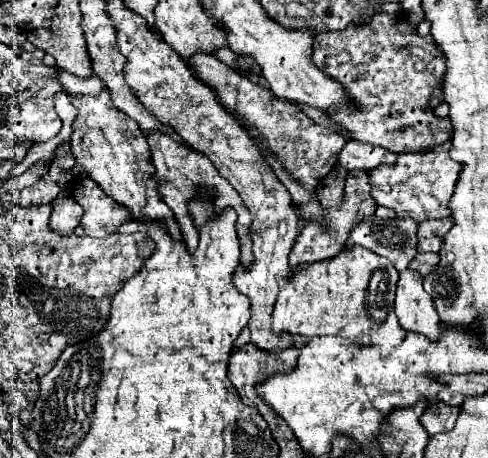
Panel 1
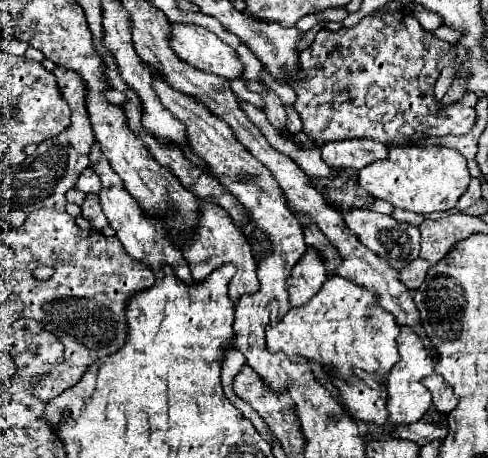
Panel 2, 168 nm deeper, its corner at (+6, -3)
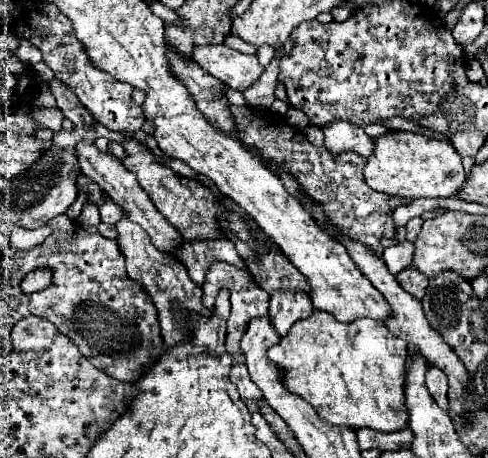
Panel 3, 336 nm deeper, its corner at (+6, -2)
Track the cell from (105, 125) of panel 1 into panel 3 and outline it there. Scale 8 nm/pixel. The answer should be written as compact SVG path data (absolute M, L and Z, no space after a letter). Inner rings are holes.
M122 211L122 217L114 227L118 231L118 247L126 257L126 273L130 275L130 279L136 279L144 285L144 289L150 293L150 297L158 309L158 321L162 327L164 343L168 347L172 347L172 345L184 341L188 337L184 319L180 315L174 317L174 313L170 313L170 311L172 309L190 309L190 311L206 313L208 309L202 305L202 287L194 285L194 281L190 281L186 267L182 267L182 263L174 255L156 249L148 237L148 233L140 225L134 225L126 217L126 211Z

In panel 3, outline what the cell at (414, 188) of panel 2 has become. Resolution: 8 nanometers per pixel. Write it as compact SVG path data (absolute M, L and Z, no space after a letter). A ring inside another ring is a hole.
M396 131L388 137L376 139L376 149L368 157L368 163L364 167L364 177L368 187L372 187L374 191L382 191L386 195L402 197L408 201L422 197L430 199L452 197L466 183L462 157L450 143L442 143L438 139L406 131Z

